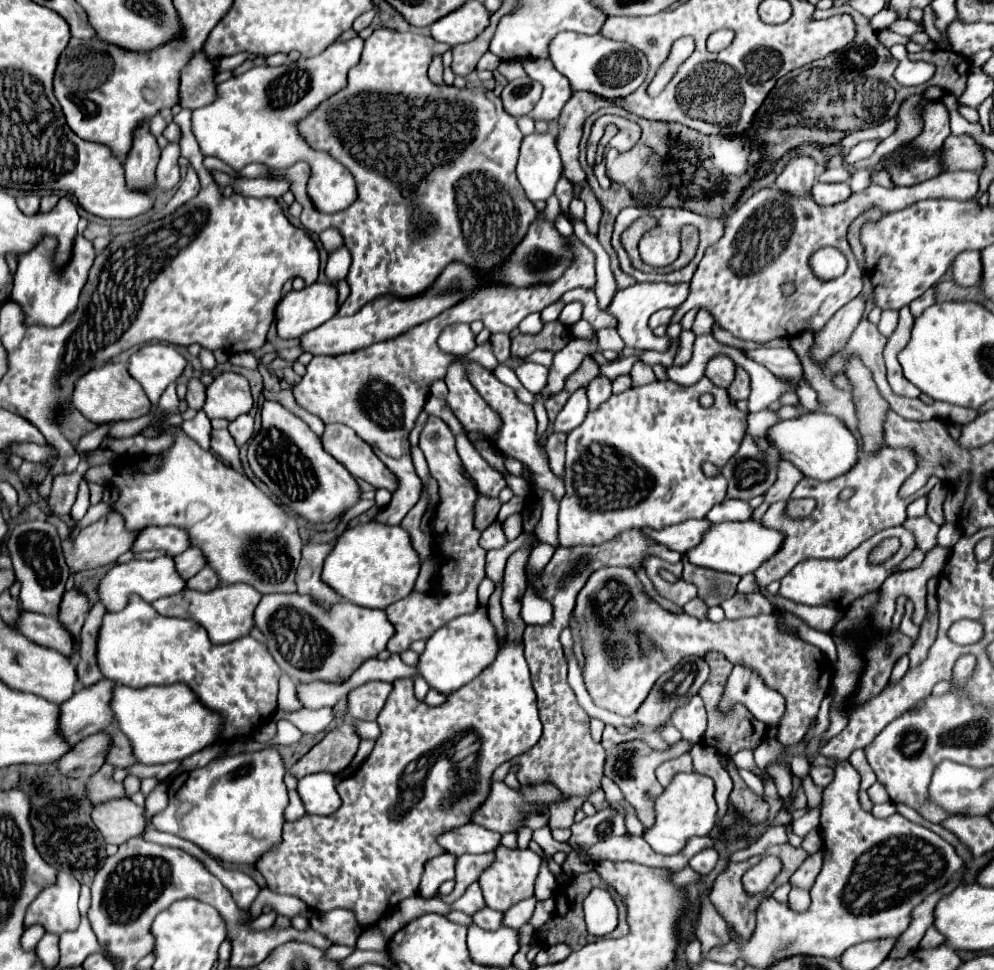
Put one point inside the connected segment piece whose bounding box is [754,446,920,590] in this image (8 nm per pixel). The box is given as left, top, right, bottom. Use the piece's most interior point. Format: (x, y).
(836, 527)

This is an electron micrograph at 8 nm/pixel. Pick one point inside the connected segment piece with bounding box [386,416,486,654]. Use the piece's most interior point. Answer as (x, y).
(420, 613)

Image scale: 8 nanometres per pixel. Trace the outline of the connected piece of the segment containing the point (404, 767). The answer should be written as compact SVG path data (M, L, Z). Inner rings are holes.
M522 548L522 550L516 550L516 552L514 552L514 554L512 554L512 556L510 556L510 558L508 558L508 562L506 562L506 568L504 568L504 592L502 592L502 612L504 612L504 622L506 622L506 636L504 636L504 640L500 640L500 642L498 642L498 654L496 654L496 658L494 658L494 662L492 662L492 664L490 664L490 666L486 666L486 668L484 668L484 672L480 672L480 676L476 676L476 680L472 680L472 682L468 682L468 684L466 684L466 686L464 686L464 688L460 688L460 690L456 690L456 692L452 692L452 694L450 694L450 696L448 696L448 698L446 698L446 702L444 702L444 704L440 704L440 706L436 706L436 708L432 708L432 706L428 706L428 704L424 704L424 702L418 702L418 700L416 700L416 698L414 698L414 688L412 688L412 680L410 680L410 678L398 678L398 680L394 680L394 682L392 682L392 692L390 692L390 696L388 696L388 700L386 700L386 704L384 704L384 708L382 708L382 710L380 710L380 714L378 714L378 718L376 718L376 722L378 722L378 726L380 726L380 732L382 732L382 734L380 734L380 736L378 736L378 738L376 738L376 746L374 746L374 750L372 750L372 754L370 754L370 756L368 756L368 760L366 760L366 762L364 762L364 764L362 764L362 766L360 766L360 770L358 770L358 772L356 772L356 774L352 774L352 776L348 776L348 778L344 778L344 780L342 780L342 782L340 782L340 786L338 786L338 788L340 788L340 798L342 798L342 806L340 806L340 808L338 808L338 810L336 810L336 812L334 812L334 814L330 814L330 816L308 816L308 814L306 814L306 816L302 816L302 818L298 818L298 820L296 820L296 822L286 822L286 824L284 824L284 830L282 830L282 842L280 842L280 844L278 844L278 846L274 846L274 848L270 848L270 850L268 850L268 852L264 852L264 856L260 856L260 860L258 860L258 862L256 862L256 868L258 868L258 870L260 870L260 872L262 872L262 876L264 876L264 878L266 878L266 882L268 882L268 888L270 888L270 890L272 890L272 892L276 892L276 894L290 894L290 896L298 896L298 898L300 898L300 900L304 900L304 902L306 902L306 904L308 904L308 906L310 906L310 908L314 908L314 910L320 910L320 912L328 912L328 910L334 910L334 908L346 908L346 910L352 910L352 912L354 912L354 914L356 914L356 918L358 918L358 922L360 922L360 926L364 926L364 928L366 928L366 926L374 926L374 924L376 924L376 922L378 922L378 920L380 920L380 918L382 918L382 916L384 916L384 914L386 914L386 912L388 912L388 910L390 910L390 908L394 908L394 906L396 906L396 904L398 904L398 902L400 902L400 900L404 900L404 898L408 898L408 896L414 896L414 894L416 894L416 892L418 892L418 884L420 884L420 876L422 876L422 870L424 870L424 864L426 864L426 860L430 860L430 858L434 858L434 856L440 856L440 854L444 854L444 850L442 850L442 848L440 848L440 846L438 846L438 844L436 844L436 836L438 836L438 834L440 834L440 832L446 832L446 830L448 830L448 828L454 828L454 826L460 826L460 824L466 824L466 822L470 822L470 814L472 814L472 812L474 812L474 810L476 810L476 808L478 808L478 806L480 806L480 802L484 802L484 800L486 800L486 796L488 796L488 792L490 792L490 778L492 778L492 772L494 772L494 770L496 770L496 768L498 768L498 766L500 766L500 764L502 764L502 762L508 762L508 760L512 760L512 758L514 758L514 756L518 756L518 754L522 754L522 752L526 752L526 750L528 750L528 748L532 748L532 746L534 746L534 744L536 744L536 742L538 742L538 740L540 740L540 734L542 734L542 724L540 724L540 718L538 718L538 708L536 708L536 694L534 694L534 690L532 690L532 684L530 684L530 670L528 670L528 664L526 664L526 658L524 658L524 648L522 648L522 642L520 642L520 640L522 640L522 632L524 632L524 628L526 628L526 624L524 624L524 620L522 620L522 616L520 616L520 606L522 606L522 604L520 604L520 602L522 602L522 596L524 596L524 592L526 592L526 580L524 580L524 566L526 566L526 562L528 562L528 552L530 552L530 548ZM470 730L474 730L474 738L476 738L476 746L478 746L478 750L476 750L476 754L474 754L474 756L470 756L470 758L472 758L472 760L470 760L470 758L452 758L452 750L440 750L440 752L438 752L438 754L436 754L436 756L434 756L434 750L436 750L436 748L442 748L442 744L446 744L446 742L450 742L450 740L454 740L454 736L456 736L456 734L466 734L466 732L470 732Z

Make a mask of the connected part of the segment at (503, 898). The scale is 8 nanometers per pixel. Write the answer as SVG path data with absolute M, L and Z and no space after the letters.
M498 846L494 854L496 854L494 862L480 874L478 882L480 882L486 904L494 910L506 912L512 904L516 904L524 898L530 898L534 894L534 880L538 876L542 858L536 852L532 852L530 848L526 848L526 850L514 848L512 850L512 848L506 848L506 846Z

